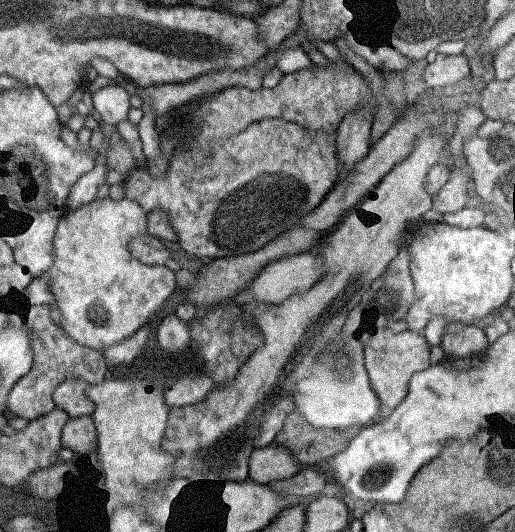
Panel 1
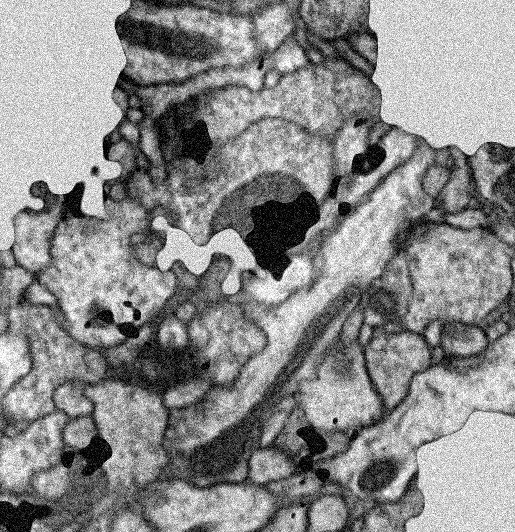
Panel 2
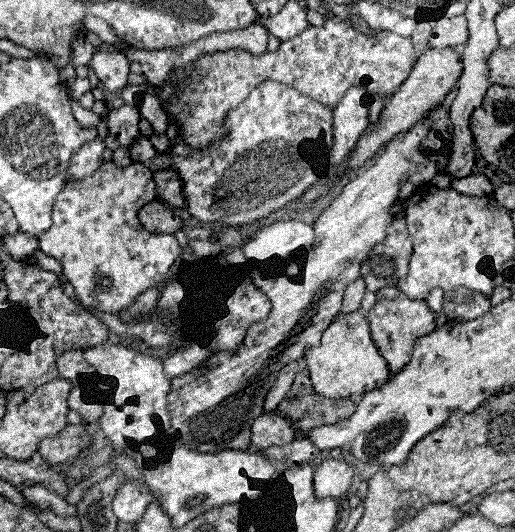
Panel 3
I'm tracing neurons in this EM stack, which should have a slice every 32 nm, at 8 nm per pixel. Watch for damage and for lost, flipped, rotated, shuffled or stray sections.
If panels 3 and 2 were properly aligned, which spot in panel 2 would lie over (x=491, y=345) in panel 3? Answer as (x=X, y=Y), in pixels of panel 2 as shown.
(x=488, y=381)

